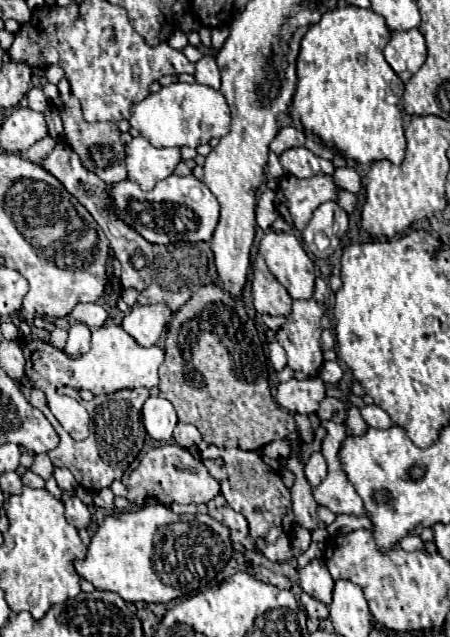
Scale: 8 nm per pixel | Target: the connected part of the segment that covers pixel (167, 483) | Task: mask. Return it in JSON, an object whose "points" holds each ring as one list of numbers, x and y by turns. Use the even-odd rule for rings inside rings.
{"points":[[165,444,149,450,139,466,131,472,127,482,127,500,133,506,149,506,149,504,207,504,221,492,219,482,207,472,207,468,189,454,189,450,177,444]]}

